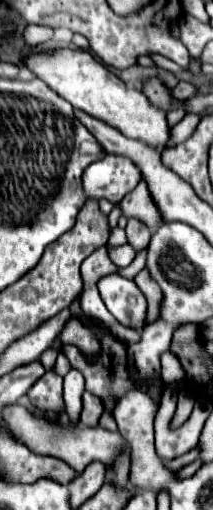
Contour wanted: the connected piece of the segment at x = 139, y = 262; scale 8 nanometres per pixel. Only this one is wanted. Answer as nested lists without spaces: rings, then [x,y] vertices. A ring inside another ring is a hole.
[[[147,248],[137,252],[133,262],[126,268],[119,268],[118,273],[128,279],[134,279],[135,275],[146,266],[146,258]]]

